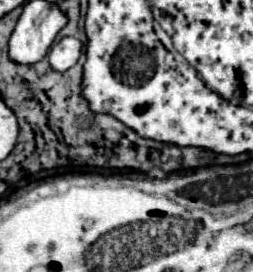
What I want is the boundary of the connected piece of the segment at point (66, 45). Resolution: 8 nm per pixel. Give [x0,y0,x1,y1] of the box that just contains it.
[47,36,83,72]

